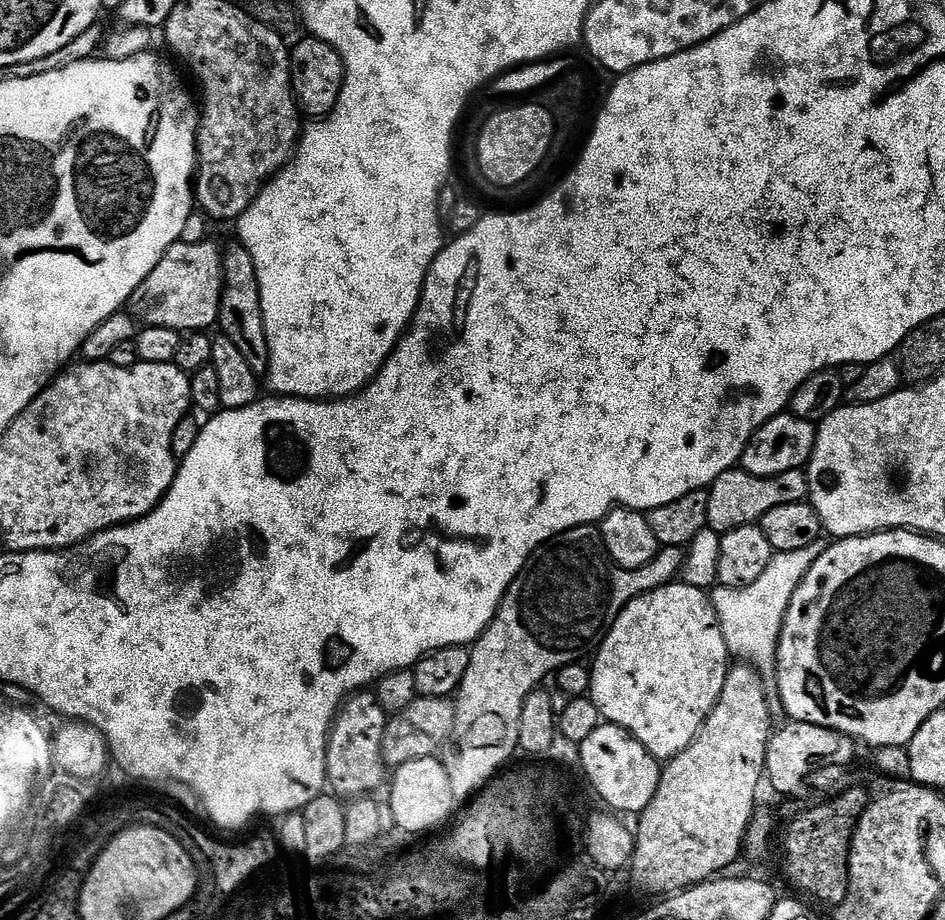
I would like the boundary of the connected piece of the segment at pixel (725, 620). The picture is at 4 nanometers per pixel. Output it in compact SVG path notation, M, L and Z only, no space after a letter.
M823 539L810 542L810 546L802 550L777 552L772 557L770 566L762 570L762 578L758 582L750 582L745 588L711 589L712 604L722 626L722 634L726 638L729 657L738 659L745 665L754 666L761 677L771 677L776 671L776 651L780 645L780 631L786 618L786 610L810 566L818 562L826 547Z

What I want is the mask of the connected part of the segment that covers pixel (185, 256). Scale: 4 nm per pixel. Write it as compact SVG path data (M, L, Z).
M211 242L172 244L170 250L166 250L166 254L158 262L158 266L154 266L154 270L150 270L147 278L138 285L134 294L128 299L127 315L131 316L137 325L150 328L169 328L181 334L211 329L211 324L213 327L220 319L220 291L224 285L220 253L221 249L215 248Z

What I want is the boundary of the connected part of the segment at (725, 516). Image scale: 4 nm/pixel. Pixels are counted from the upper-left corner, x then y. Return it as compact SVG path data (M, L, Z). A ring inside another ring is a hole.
M799 468L777 476L752 476L743 470L723 472L707 489L707 494L708 527L723 534L738 526L759 524L774 506L805 503L808 500L808 473Z

